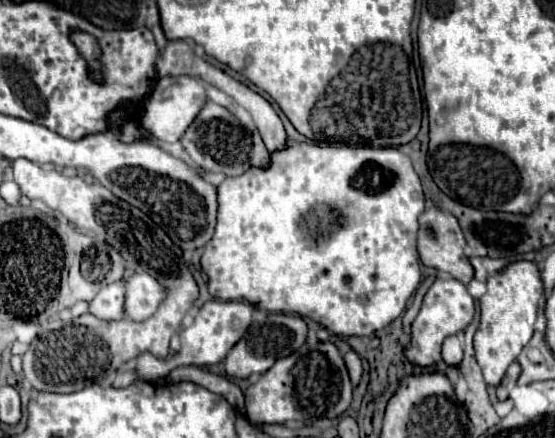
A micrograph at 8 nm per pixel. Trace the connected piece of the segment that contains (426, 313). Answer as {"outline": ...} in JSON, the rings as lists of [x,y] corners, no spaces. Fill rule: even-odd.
{"outline":[[[438,277],[428,293],[424,295],[424,303],[420,313],[412,323],[412,343],[404,349],[404,355],[416,367],[432,367],[442,361],[442,341],[450,335],[464,331],[474,319],[474,301],[466,289],[466,285],[452,277]]]}

